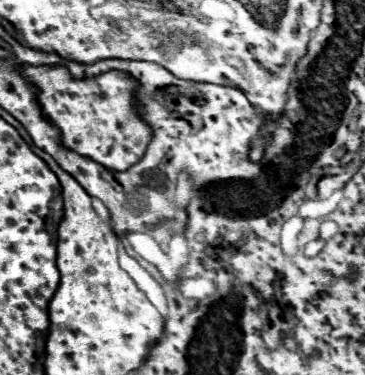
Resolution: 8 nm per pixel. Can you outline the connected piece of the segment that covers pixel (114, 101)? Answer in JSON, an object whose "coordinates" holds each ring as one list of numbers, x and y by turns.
{"coordinates":[[22,65,18,71,38,87,42,111,60,127,62,141,68,149,90,157,112,171,126,171,140,161,148,145,148,125,136,117,136,105,132,105,136,81,132,81,132,77,108,71,92,79,72,79,62,65]]}

